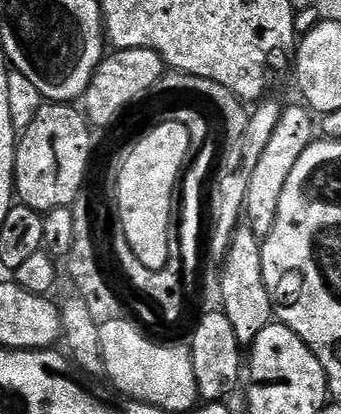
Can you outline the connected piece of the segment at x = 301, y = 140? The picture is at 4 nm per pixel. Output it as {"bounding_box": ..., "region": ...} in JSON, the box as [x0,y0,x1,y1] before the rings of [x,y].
{"bounding_box":[244,107,316,238],"region":[[[283,107],[268,146],[265,147],[260,162],[253,171],[252,180],[248,184],[244,220],[260,238],[269,234],[276,222],[276,210],[280,208],[280,194],[284,190],[284,182],[288,182],[288,174],[292,174],[292,166],[300,162],[300,154],[304,154],[307,146],[316,139],[316,120],[313,118],[315,119],[305,107]]]}

